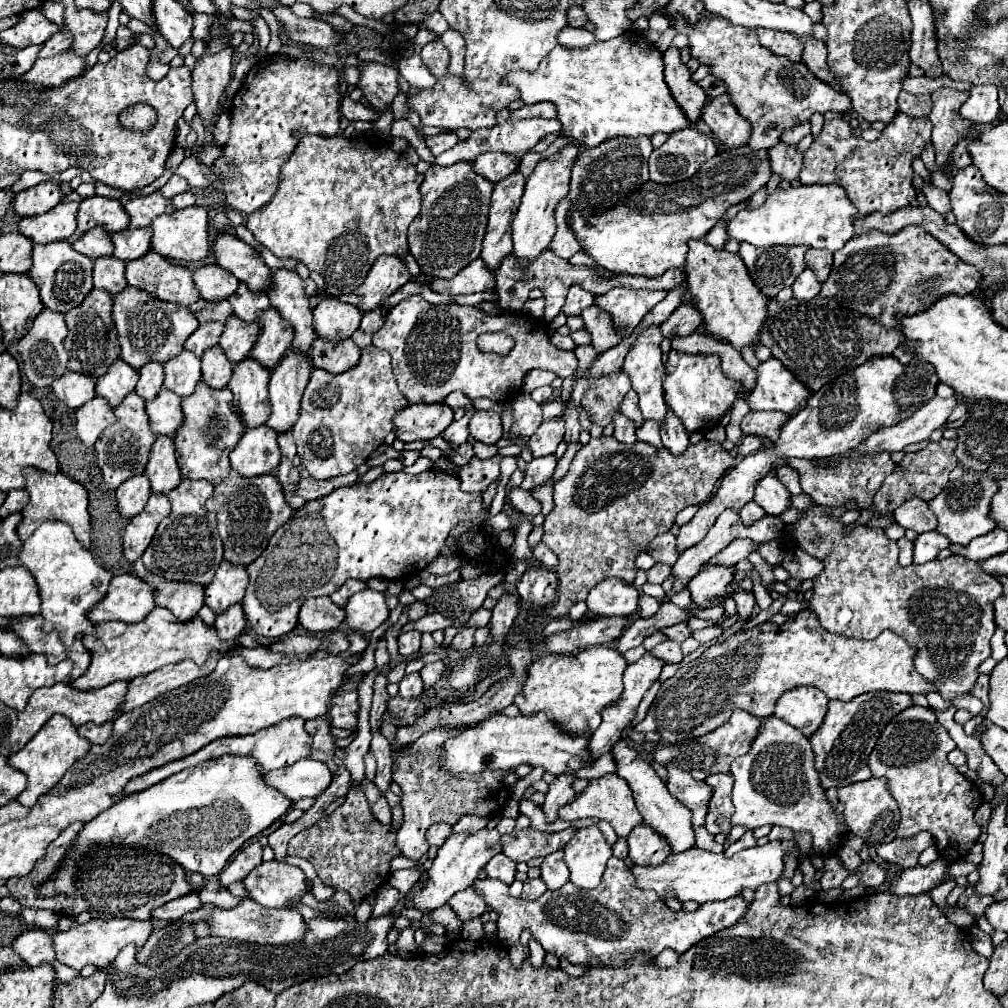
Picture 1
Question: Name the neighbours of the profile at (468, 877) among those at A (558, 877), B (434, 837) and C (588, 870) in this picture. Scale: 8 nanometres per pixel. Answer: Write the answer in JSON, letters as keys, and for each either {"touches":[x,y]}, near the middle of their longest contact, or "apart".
{"A":"apart","B":{"touches":[445,840]},"C":"apart"}

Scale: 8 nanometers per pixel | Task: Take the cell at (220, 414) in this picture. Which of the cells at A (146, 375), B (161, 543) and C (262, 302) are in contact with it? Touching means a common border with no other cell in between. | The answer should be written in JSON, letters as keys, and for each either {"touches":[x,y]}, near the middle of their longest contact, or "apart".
{"A":"apart","B":{"touches":[200,478]},"C":"apart"}

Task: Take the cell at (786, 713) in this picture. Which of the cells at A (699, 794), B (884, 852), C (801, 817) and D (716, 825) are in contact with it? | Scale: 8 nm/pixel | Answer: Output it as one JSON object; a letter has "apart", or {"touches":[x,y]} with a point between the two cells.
{"A":"apart","B":"apart","C":{"touches":[792,725]},"D":"apart"}

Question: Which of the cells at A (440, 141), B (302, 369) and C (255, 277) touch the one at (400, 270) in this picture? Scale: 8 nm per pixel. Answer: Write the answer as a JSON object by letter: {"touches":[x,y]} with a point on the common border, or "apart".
{"A":"apart","B":"apart","C":"apart"}

